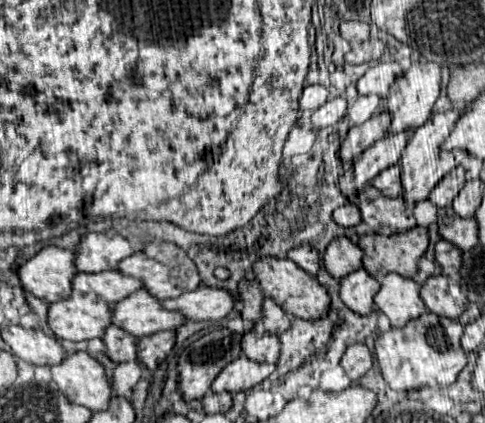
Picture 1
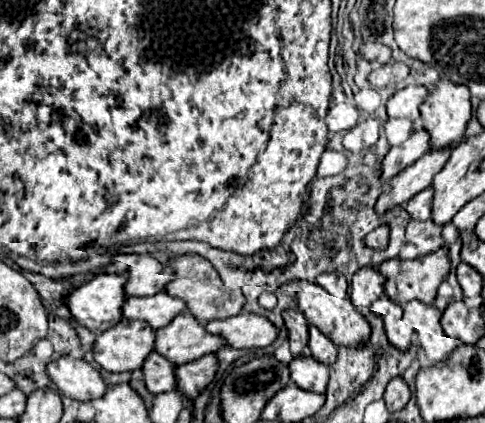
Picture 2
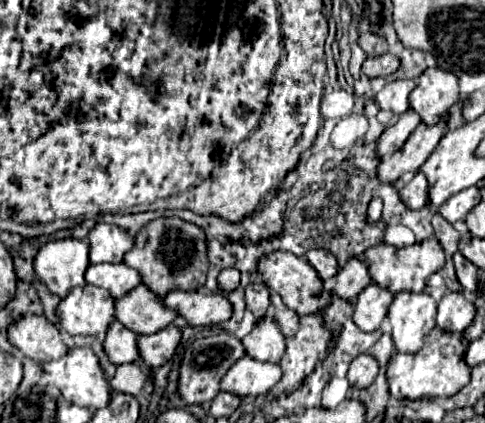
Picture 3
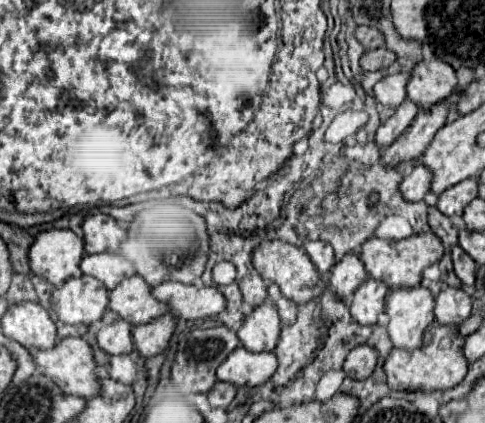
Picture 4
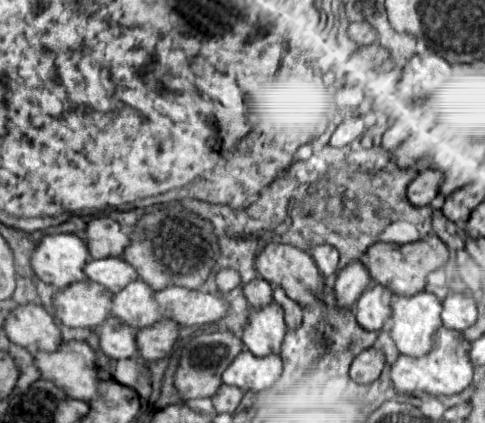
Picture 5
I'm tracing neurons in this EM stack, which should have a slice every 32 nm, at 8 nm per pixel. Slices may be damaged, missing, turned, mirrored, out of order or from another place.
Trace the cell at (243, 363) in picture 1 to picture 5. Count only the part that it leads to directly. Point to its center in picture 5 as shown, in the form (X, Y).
(249, 373)

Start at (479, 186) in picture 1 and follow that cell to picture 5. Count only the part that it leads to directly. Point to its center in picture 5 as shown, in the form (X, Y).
(482, 223)

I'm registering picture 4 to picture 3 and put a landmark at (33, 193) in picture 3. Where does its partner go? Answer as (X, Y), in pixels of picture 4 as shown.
(31, 184)

